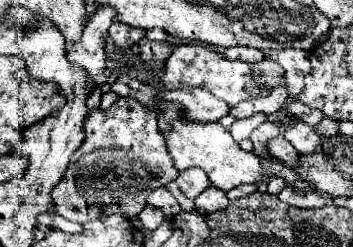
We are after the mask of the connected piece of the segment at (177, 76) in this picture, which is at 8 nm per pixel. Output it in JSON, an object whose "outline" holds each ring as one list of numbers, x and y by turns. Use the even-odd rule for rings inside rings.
{"outline":[[178,45,172,51,172,55,166,59,166,69,162,73,162,81,164,81,166,89,184,89,190,85,198,85,198,87,208,89,218,99,226,101,230,107,234,107,236,103,240,103,244,99,252,99,244,91,244,83,248,79,252,79,250,63,228,61,228,59,224,59,222,53,212,51,204,45]]}

